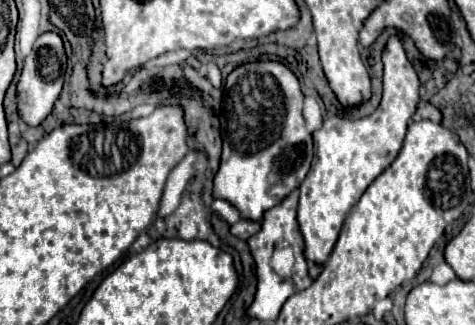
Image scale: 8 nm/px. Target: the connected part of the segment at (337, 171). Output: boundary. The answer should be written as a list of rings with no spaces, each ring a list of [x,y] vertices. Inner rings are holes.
[[[396,35],[388,39],[382,61],[384,97],[378,109],[364,119],[344,119],[336,115],[326,115],[322,127],[314,131],[316,153],[312,159],[312,169],[300,185],[296,217],[300,233],[304,237],[306,261],[324,263],[328,259],[346,213],[362,197],[366,187],[398,157],[398,151],[404,143],[408,119],[416,113],[416,105],[420,101],[420,81]]]

